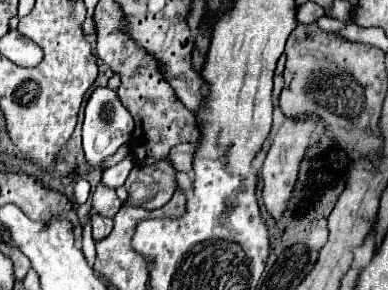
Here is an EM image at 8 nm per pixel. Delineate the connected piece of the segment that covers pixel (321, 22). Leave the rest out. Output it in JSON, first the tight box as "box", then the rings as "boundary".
{"box":[317,16,346,32],"boundary":[[[322,16],[318,21],[317,24],[319,27],[327,32],[334,32],[337,30],[342,29],[346,22],[345,21],[340,21],[337,19],[329,18],[326,16]]]}

